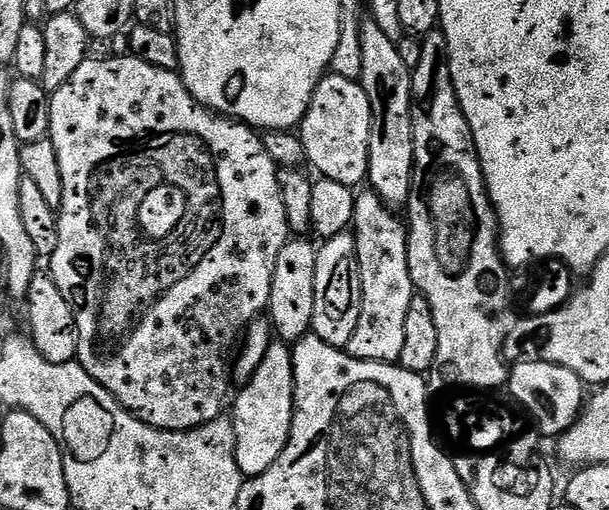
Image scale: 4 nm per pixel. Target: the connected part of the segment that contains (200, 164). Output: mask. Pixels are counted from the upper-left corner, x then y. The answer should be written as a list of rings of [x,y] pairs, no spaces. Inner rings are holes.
[[[90,56],[75,70],[74,76],[62,84],[62,88],[51,91],[48,137],[52,139],[54,152],[58,152],[62,200],[58,207],[58,248],[54,248],[54,256],[47,259],[46,270],[74,312],[78,340],[75,361],[86,368],[106,392],[113,394],[121,406],[159,430],[196,430],[221,417],[229,401],[228,378],[230,382],[236,355],[248,327],[268,309],[274,264],[278,252],[282,252],[290,238],[286,204],[276,175],[278,167],[274,160],[270,160],[263,137],[253,127],[225,118],[194,100],[177,71],[154,68],[154,64],[146,64],[146,60],[131,56]]]

